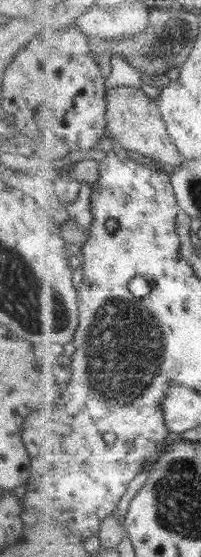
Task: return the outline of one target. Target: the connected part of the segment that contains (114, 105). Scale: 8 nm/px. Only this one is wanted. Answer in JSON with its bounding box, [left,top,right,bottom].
[106,86,183,171]

